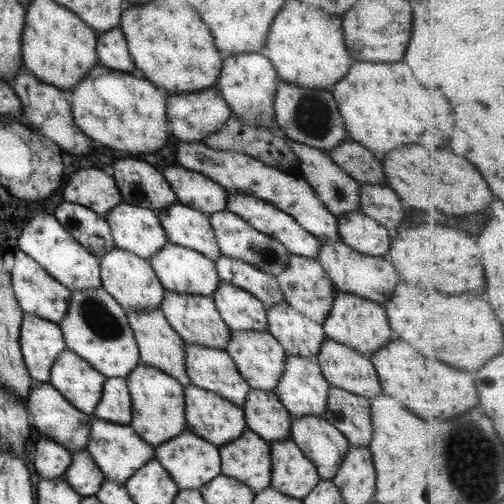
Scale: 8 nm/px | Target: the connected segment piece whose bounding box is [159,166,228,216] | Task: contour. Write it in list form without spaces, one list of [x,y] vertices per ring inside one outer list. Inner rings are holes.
[[[179,166],[159,168],[164,180],[174,192],[176,202],[203,215],[226,210],[228,193],[217,183]]]

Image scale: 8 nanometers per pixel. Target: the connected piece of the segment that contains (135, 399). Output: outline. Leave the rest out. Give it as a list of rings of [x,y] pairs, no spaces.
[[[140,363],[127,376],[131,422],[128,424],[147,444],[156,447],[186,430],[182,386],[164,372]]]

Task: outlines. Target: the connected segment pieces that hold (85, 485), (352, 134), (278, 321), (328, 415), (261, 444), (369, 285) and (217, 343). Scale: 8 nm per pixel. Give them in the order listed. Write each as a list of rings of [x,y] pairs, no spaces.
[[[84,449],[71,453],[64,481],[80,496],[93,496],[104,481],[102,472]]]
[[[351,62],[345,78],[333,84],[330,93],[342,116],[347,137],[378,157],[381,152],[385,154],[405,144],[419,144],[423,148],[447,146],[453,134],[453,106],[445,94],[439,88],[419,86],[411,70],[401,62]]]
[[[284,301],[266,309],[265,322],[266,332],[291,356],[316,358],[326,338],[322,325],[303,317]]]
[[[330,386],[326,400],[326,409],[321,417],[337,428],[348,440],[350,446],[367,447],[372,437],[370,401],[370,399]]]
[[[245,428],[239,438],[218,447],[220,474],[245,484],[254,493],[270,486],[270,445]]]
[[[339,239],[335,242],[321,242],[317,261],[326,277],[332,282],[335,291],[366,298],[383,307],[384,310],[384,304],[392,297],[393,288],[399,282],[397,272],[393,270],[393,265],[386,257],[361,254]]]
[[[165,290],[159,309],[169,327],[177,333],[184,344],[200,344],[207,348],[225,350],[230,339],[230,330],[221,321],[212,297],[199,294],[179,294]]]

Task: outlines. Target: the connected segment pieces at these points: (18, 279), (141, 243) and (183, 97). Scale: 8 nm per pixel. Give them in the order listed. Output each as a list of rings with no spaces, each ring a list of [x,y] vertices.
[[[14,250],[13,253],[14,263],[10,271],[10,283],[19,308],[24,313],[32,314],[37,318],[49,321],[49,323],[59,325],[63,316],[67,314],[71,295],[70,290],[53,280],[41,266],[24,252]]]
[[[121,202],[107,212],[104,219],[109,225],[114,246],[143,260],[152,258],[165,246],[166,236],[154,211]]]
[[[215,86],[197,92],[169,95],[165,104],[167,104],[165,116],[169,120],[171,136],[174,136],[176,140],[181,140],[181,142],[202,142],[208,134],[219,130],[233,115]]]

